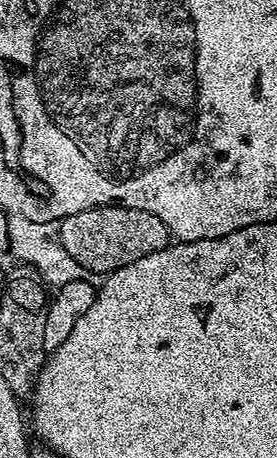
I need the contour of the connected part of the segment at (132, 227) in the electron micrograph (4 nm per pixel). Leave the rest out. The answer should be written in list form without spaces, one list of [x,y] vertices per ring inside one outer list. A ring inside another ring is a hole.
[[[109,205],[65,217],[64,243],[68,243],[68,251],[72,251],[80,263],[88,263],[88,267],[100,267],[100,277],[104,277],[122,265],[130,265],[130,261],[138,261],[138,257],[146,257],[146,253],[158,253],[169,246],[170,236],[166,225],[162,225],[154,213]]]

